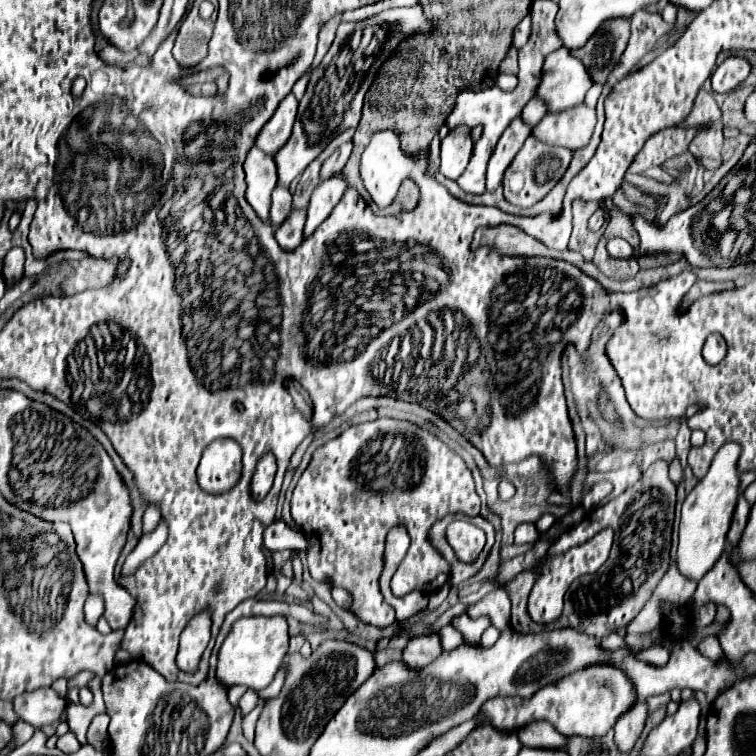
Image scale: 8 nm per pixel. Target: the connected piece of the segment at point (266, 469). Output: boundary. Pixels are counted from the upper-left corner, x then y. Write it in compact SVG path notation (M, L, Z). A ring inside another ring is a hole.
M266 455L258 467L256 467L256 473L252 477L252 493L256 495L256 499L262 499L268 489L272 487L272 481L274 481L274 473L276 473L276 459L272 455Z

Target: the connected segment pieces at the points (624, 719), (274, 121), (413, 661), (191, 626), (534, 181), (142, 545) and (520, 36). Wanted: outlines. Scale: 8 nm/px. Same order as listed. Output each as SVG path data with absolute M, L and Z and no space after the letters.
M636 701L628 713L622 713L616 721L616 745L620 751L630 751L644 727L648 717L648 705L644 701Z
M290 93L288 97L284 97L284 101L280 101L276 113L260 129L260 133L256 137L256 147L262 149L264 153L268 153L270 157L274 157L278 153L278 149L284 145L284 141L288 141L288 137L292 135L296 109L298 109L298 101Z
M438 635L430 637L414 637L408 641L408 645L402 651L402 661L410 669L422 669L424 665L432 663L438 655L442 653L440 649L440 639Z
M204 611L204 613L198 613L182 631L176 665L186 673L196 669L196 665L200 663L200 657L210 641L210 625L212 625L210 615L208 611Z
M532 135L526 139L524 147L518 151L514 161L504 173L504 197L518 207L532 207L536 205L548 191L560 181L564 171L568 169L568 163L572 159L572 151L564 147L548 147L540 141L536 141Z
M162 521L156 527L156 531L148 533L148 535L142 535L138 545L134 547L134 551L126 557L126 563L122 567L122 577L128 577L128 575L136 573L136 569L164 545L166 537L168 537L168 529L166 529L166 525Z
M524 17L522 23L514 29L514 41L512 41L512 45L516 49L520 49L528 41L528 35L530 35L530 17Z

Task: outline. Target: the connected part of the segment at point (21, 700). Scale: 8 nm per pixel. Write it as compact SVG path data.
M52 687L34 689L34 693L22 693L12 703L16 715L34 725L36 729L58 721L66 707L66 699L60 697Z

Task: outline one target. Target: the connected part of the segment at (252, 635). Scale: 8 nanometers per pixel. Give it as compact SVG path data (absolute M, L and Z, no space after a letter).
M282 615L274 617L244 617L236 621L224 639L220 653L218 653L218 671L216 675L222 679L222 683L230 685L246 685L250 689L266 689L276 671L280 669L286 653L288 653L288 621Z

